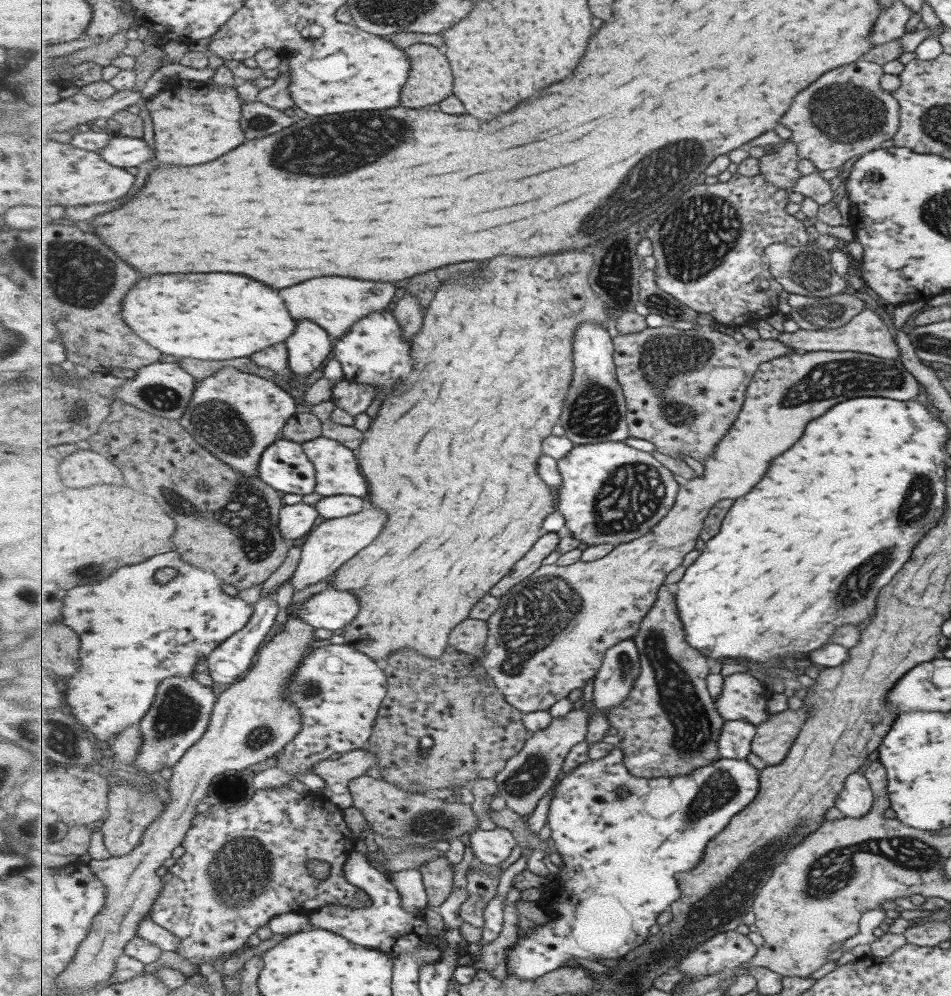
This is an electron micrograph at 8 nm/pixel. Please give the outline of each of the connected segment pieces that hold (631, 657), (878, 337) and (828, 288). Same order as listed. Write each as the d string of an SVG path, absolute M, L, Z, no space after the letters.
M633 638L621 641L610 648L603 659L602 669L599 670L594 682L594 704L600 710L600 714L607 717L614 708L621 706L630 697L630 693L641 674L642 655Z
M864 308L859 314L856 314L838 328L832 330L801 330L799 329L792 334L784 333L778 337L781 342L799 350L799 352L815 352L815 350L825 350L831 352L859 352L861 354L871 354L879 358L889 360L900 360L899 349L895 341L889 334L887 326L878 313L871 309Z
M815 242L803 245L775 243L767 249L768 266L772 275L783 285L787 293L800 294L806 297L826 297L839 293L847 288L847 281L842 275L833 273L830 266L830 251L821 249Z

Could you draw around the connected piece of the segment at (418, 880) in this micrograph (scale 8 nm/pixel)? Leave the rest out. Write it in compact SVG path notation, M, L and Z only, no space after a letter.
M412 868L389 874L391 880L398 886L403 899L403 906L413 914L421 914L421 910L429 905L423 873Z

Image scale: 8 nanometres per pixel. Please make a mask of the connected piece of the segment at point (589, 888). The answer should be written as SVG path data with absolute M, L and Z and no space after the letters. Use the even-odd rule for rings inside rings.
M616 747L601 759L588 760L575 767L569 775L561 779L555 788L548 810L547 821L550 825L551 838L555 844L554 851L562 857L564 863L563 867L560 868L559 881L555 883L551 882L550 886L543 886L542 888L545 891L542 904L552 921L535 926L535 931L521 936L519 941L513 943L513 946L508 950L507 973L517 976L517 978L523 978L523 980L533 980L545 976L545 974L553 972L553 970L561 969L563 966L578 965L575 963L577 958L594 961L603 960L603 958L623 958L627 957L627 954L630 954L634 949L645 944L651 936L649 928L655 926L657 918L663 912L667 912L669 907L683 896L677 875L679 873L691 872L695 866L701 864L701 861L706 856L707 845L719 833L722 833L730 825L730 822L734 821L735 817L738 817L745 808L748 808L754 802L755 798L758 797L760 788L761 782L757 768L746 760L733 760L731 758L721 758L721 760L713 762L709 766L703 766L703 768L687 774L687 776L661 777L656 779L641 778L631 774L625 762L625 753ZM619 790L625 790L629 795L623 797L623 795L619 795Z

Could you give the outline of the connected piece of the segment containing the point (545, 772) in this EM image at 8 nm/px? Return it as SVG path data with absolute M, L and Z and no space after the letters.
M581 707L578 710L574 709L566 718L553 719L551 726L545 728L545 730L540 730L539 733L533 734L532 738L527 740L526 746L521 752L511 758L506 768L496 776L495 781L499 796L504 798L506 805L516 814L519 814L521 817L531 817L533 812L535 812L535 808L537 808L537 804L539 804L539 800L553 788L557 776L559 776L561 770L563 770L563 762L565 762L565 758L569 756L571 748L573 748L575 744L579 744L587 739L590 712L594 711L585 711Z

